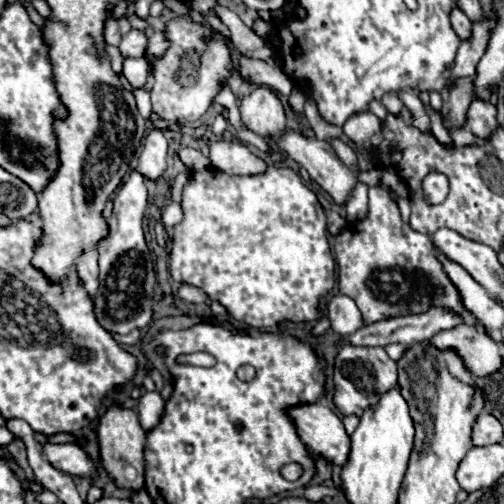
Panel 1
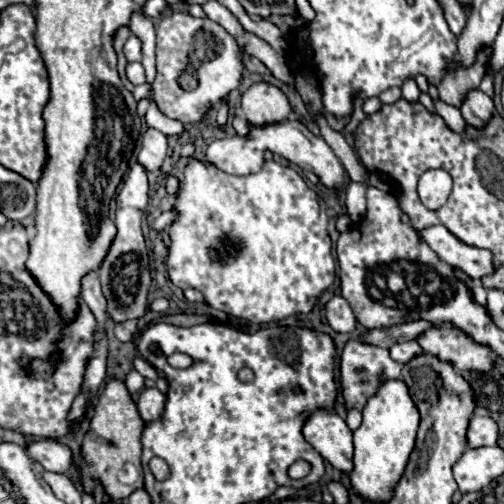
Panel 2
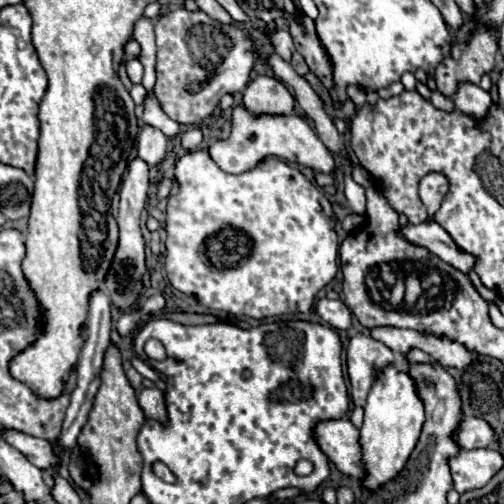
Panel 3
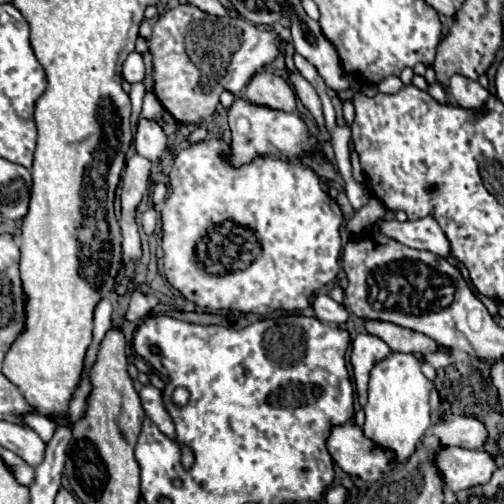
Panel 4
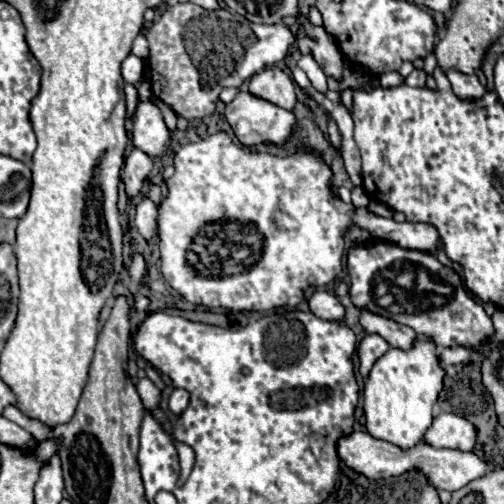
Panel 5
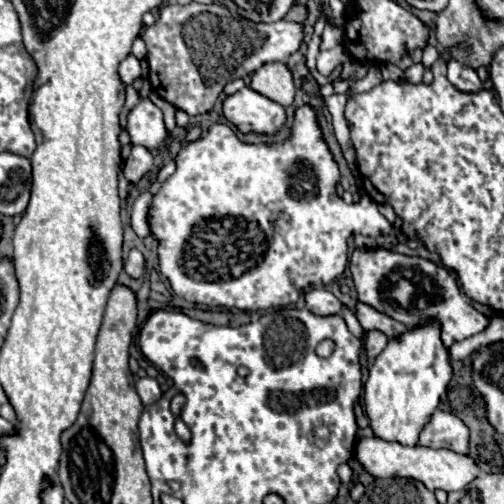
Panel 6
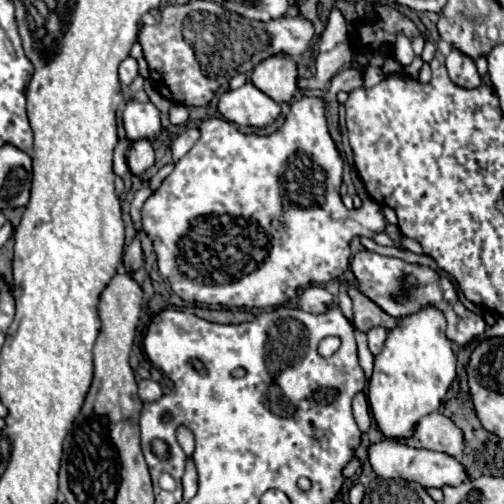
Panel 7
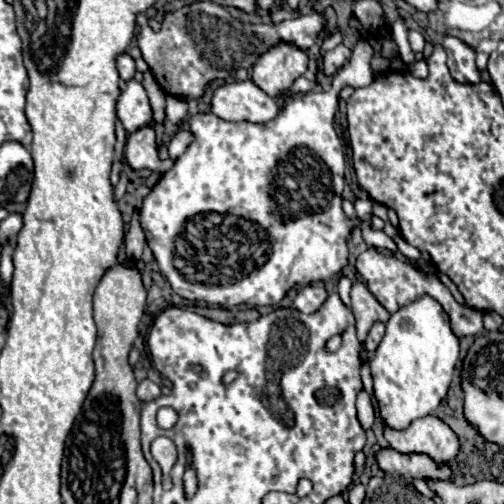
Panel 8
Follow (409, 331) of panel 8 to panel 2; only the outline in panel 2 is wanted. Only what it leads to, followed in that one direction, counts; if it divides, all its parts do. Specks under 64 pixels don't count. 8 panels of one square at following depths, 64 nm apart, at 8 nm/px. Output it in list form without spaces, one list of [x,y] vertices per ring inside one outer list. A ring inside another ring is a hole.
[[[386,380],[364,406],[362,426],[354,432],[354,470],[350,474],[352,488],[366,500],[386,502],[400,480],[408,456],[414,450],[420,412],[408,392],[404,380]]]

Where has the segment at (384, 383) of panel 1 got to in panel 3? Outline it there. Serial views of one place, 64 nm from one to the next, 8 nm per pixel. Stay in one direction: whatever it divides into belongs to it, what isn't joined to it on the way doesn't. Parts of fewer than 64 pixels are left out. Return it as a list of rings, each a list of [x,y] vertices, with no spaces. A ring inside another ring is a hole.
[[[356,334],[354,338],[350,338],[346,366],[350,376],[350,396],[356,406],[366,404],[366,396],[378,372],[394,360],[394,352],[380,340],[364,334]]]

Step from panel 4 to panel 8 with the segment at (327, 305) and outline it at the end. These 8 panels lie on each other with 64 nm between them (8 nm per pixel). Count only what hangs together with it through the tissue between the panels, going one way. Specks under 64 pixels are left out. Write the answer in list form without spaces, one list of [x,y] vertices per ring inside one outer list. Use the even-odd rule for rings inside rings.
[[[304,286],[296,292],[294,300],[292,300],[292,308],[296,308],[298,312],[304,312],[304,314],[310,314],[310,312],[316,312],[322,302],[326,300],[328,292],[324,286]]]

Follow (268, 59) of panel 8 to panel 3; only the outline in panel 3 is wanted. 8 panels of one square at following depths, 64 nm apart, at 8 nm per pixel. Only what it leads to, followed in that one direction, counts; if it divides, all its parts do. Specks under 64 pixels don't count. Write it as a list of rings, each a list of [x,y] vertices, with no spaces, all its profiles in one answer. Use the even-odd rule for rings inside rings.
[[[256,76],[246,88],[242,104],[252,114],[294,114],[294,96],[274,76]]]

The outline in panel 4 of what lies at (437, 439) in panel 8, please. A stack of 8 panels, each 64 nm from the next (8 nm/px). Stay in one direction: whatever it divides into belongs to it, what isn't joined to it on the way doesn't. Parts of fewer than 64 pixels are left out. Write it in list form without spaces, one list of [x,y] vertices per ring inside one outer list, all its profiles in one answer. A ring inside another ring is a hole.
[[[456,414],[442,416],[430,428],[430,432],[444,446],[460,446],[460,448],[468,448],[468,450],[480,448],[486,440],[486,430],[478,420],[468,418],[468,416],[456,416]]]

